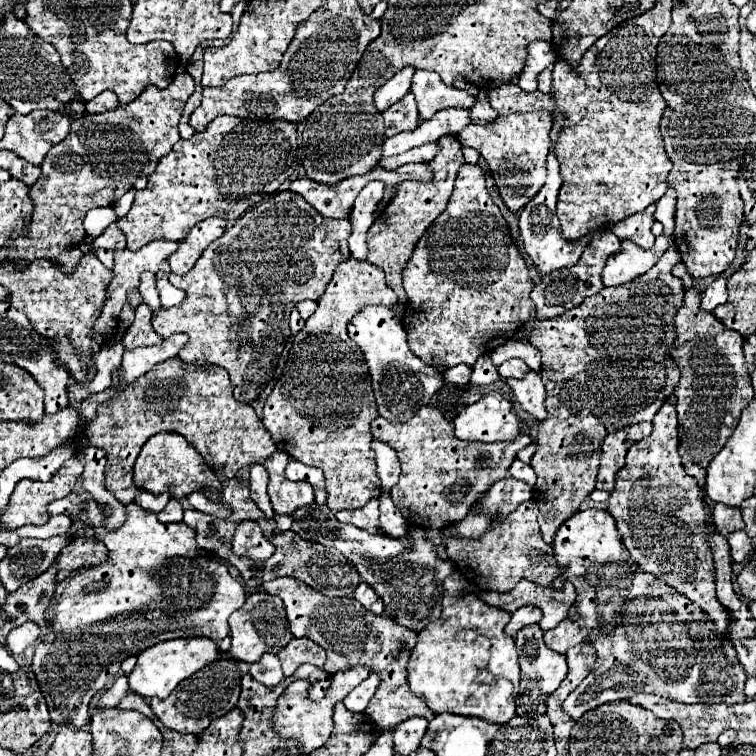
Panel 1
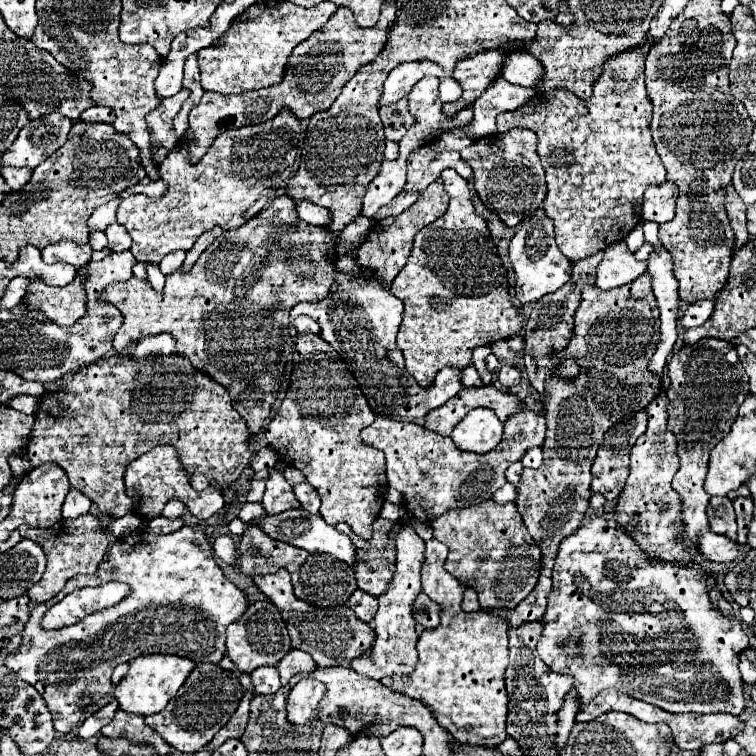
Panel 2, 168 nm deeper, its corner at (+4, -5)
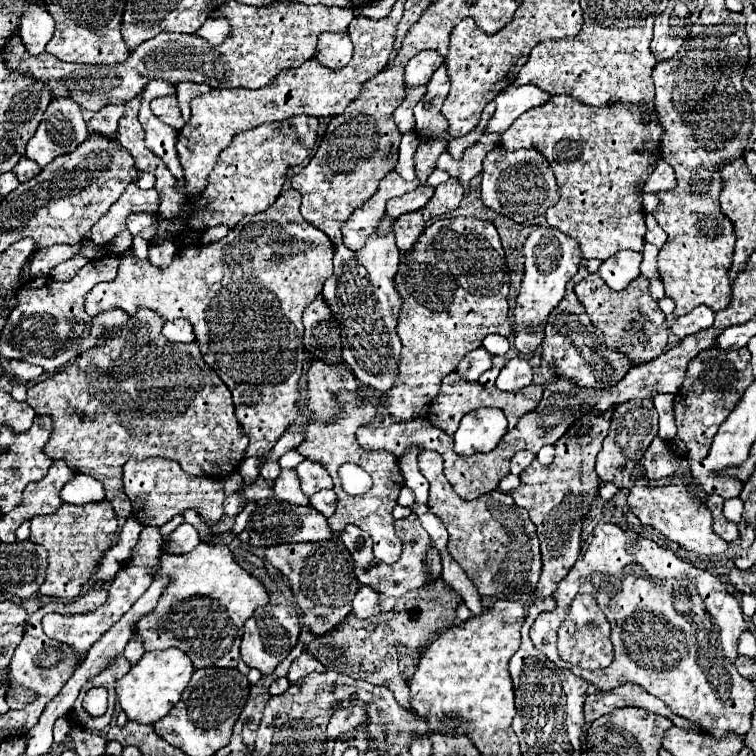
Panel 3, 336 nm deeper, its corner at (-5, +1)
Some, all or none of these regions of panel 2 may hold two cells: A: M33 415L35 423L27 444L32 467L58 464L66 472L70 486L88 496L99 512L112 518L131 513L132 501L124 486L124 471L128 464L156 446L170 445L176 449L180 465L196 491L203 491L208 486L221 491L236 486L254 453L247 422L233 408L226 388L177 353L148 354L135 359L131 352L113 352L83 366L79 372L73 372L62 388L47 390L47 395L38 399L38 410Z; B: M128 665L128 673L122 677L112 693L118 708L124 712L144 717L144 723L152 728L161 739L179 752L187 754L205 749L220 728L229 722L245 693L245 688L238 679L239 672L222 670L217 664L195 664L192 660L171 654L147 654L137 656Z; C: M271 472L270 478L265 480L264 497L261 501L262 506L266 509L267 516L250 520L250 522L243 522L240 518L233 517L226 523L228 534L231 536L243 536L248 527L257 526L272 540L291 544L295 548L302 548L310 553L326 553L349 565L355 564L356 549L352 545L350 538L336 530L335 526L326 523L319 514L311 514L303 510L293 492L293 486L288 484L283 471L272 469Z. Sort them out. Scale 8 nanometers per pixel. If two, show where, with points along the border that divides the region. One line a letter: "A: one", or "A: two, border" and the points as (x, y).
A: one
B: two, border (197, 664), (165, 706), (160, 711), (144, 717)
C: two, border (300, 508), (286, 509), (279, 513), (267, 515)

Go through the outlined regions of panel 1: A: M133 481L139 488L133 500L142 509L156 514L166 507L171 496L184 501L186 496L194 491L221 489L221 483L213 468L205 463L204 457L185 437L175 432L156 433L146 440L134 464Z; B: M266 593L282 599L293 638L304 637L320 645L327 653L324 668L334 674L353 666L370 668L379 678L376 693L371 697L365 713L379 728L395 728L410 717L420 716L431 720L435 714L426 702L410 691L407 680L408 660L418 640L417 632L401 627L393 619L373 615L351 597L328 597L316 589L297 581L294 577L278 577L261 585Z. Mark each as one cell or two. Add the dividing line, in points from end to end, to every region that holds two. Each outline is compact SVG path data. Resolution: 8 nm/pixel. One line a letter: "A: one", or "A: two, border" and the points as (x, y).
A: two, border (139, 489), (143, 488), (154, 493), (166, 491), (170, 496)
B: one

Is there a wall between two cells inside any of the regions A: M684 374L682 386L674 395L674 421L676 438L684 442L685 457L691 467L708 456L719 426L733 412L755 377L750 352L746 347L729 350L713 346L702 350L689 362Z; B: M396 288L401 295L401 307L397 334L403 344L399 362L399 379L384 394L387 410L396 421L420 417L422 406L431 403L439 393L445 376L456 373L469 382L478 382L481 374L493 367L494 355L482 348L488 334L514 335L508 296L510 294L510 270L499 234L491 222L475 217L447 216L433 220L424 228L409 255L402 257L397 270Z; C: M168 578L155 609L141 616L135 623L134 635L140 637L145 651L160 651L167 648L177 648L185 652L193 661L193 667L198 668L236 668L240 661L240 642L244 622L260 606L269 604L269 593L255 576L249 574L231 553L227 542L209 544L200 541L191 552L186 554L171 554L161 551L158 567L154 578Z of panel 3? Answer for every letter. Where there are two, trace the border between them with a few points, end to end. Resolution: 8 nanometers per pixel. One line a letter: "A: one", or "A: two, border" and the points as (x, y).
A: one
B: two, border (481, 347), (471, 349), (458, 362), (453, 370), (454, 372)
C: one

